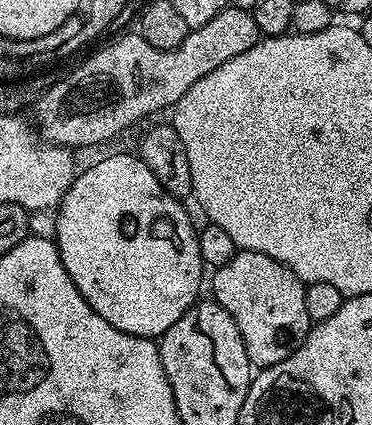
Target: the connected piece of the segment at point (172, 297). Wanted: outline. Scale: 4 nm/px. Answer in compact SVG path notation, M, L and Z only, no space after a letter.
M130 154L103 156L78 173L71 188L67 188L61 205L56 207L55 241L67 276L71 276L75 288L79 288L92 310L99 312L107 324L123 332L157 340L198 301L203 271L198 227L193 226L188 212L181 207L184 205L151 176L151 168L147 168L140 157Z

